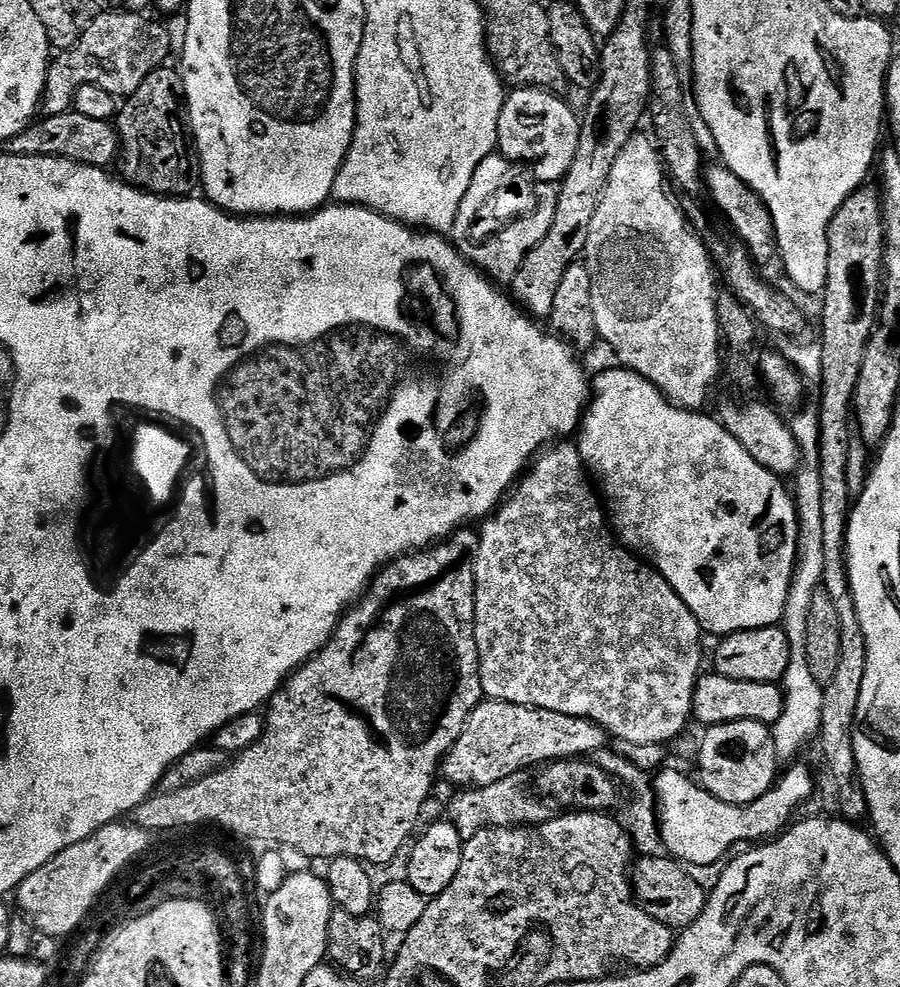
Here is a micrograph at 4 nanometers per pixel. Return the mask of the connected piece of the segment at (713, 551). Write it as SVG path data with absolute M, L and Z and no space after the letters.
M623 366L615 367L606 369L597 380L591 381L590 399L578 429L578 447L584 467L602 497L607 519L617 541L633 553L651 561L656 571L661 572L666 582L670 582L678 598L682 598L684 605L692 611L694 618L698 618L705 633L713 632L716 638L723 638L732 632L779 625L785 619L784 607L792 585L792 569L796 567L796 533L800 526L796 517L796 502L789 485L787 488L779 475L759 465L727 432L715 415L703 416L705 413L700 410L678 408L637 372Z

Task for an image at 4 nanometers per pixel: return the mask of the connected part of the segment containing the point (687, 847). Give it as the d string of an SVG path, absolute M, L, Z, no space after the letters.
M804 764L794 765L785 776L783 773L772 788L762 794L760 800L747 806L722 802L714 798L714 794L701 788L693 777L691 780L690 777L667 768L654 780L661 838L669 853L688 866L697 864L698 867L704 868L707 864L719 865L729 855L727 852L743 840L760 842L765 838L779 836L797 815L796 807L806 803L812 796L812 772Z

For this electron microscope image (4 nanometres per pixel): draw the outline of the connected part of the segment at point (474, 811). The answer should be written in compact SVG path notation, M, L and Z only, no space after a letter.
M525 771L515 772L499 779L498 782L491 783L488 787L473 787L457 791L460 793L451 800L446 816L449 823L458 830L460 839L469 840L482 829L539 826L550 820L551 812L543 811L538 801L530 802L520 794L520 786L526 777Z

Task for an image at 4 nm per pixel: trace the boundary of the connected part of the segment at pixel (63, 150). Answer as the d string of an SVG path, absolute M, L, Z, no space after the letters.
M74 110L44 116L33 122L22 134L10 138L6 145L9 156L57 156L86 166L107 169L120 154L120 136L109 121L85 118Z

